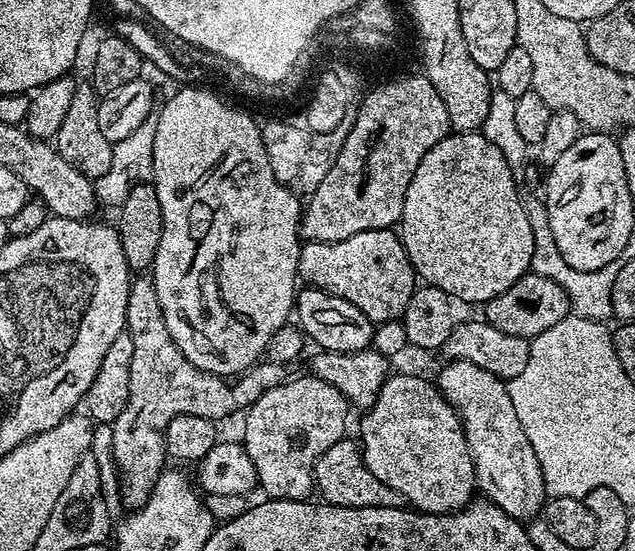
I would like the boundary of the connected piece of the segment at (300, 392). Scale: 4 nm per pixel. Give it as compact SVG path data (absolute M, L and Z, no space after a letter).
M306 372L264 392L245 411L246 427L240 441L246 447L252 464L256 464L258 484L267 499L287 498L307 501L315 493L314 465L332 444L347 437L346 408L348 401L332 384Z

